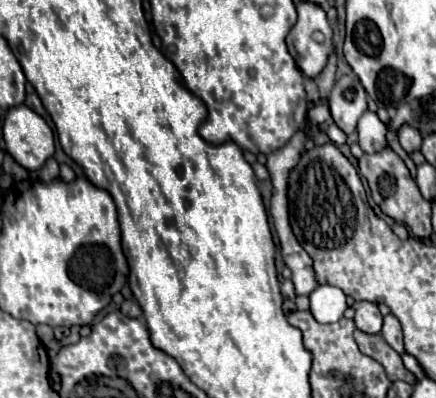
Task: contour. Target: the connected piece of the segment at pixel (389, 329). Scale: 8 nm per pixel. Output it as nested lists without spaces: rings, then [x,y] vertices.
[[[386,315],[384,317],[384,327],[382,327],[382,333],[384,341],[400,355],[406,353],[404,349],[404,343],[402,343],[402,327],[400,327],[400,321],[394,317],[394,315]]]

